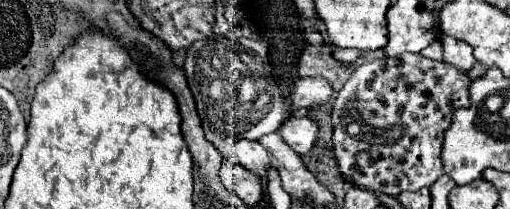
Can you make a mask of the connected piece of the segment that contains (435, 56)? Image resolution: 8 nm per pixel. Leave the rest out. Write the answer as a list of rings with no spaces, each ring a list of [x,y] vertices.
[[[433,40],[425,50],[421,50],[421,54],[425,58],[431,58],[431,60],[441,60],[443,58],[443,46],[439,40]]]

